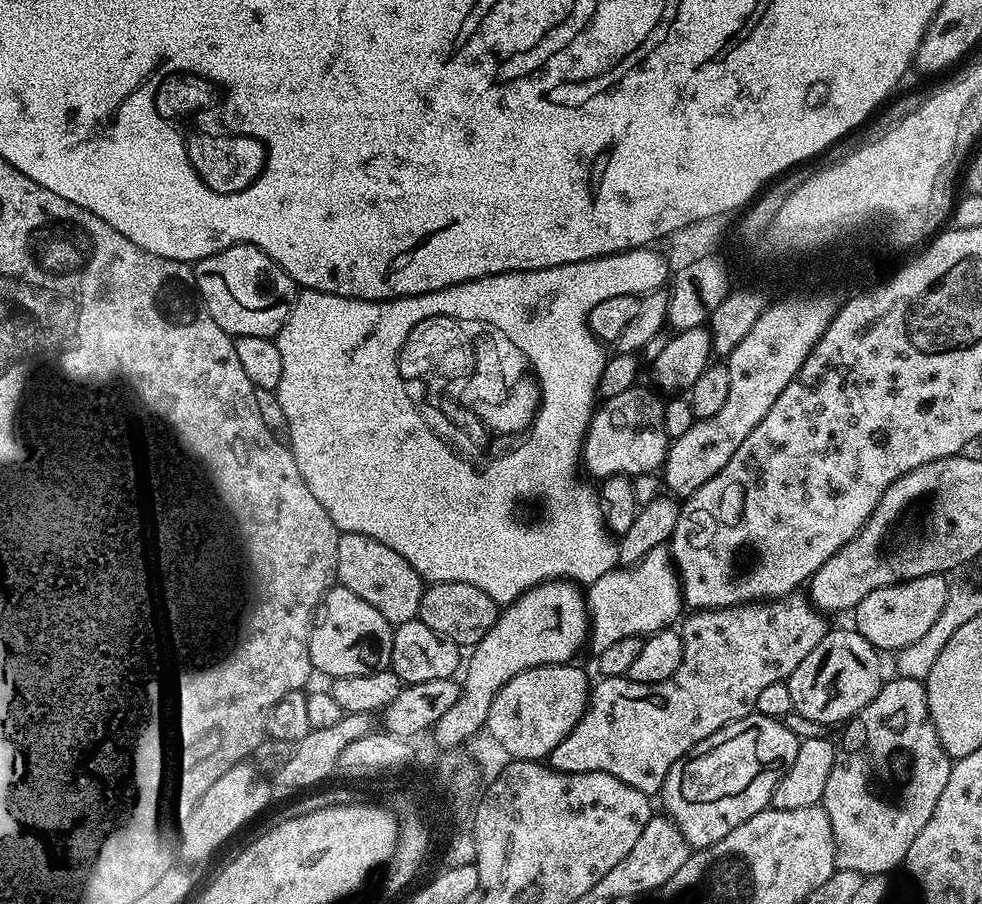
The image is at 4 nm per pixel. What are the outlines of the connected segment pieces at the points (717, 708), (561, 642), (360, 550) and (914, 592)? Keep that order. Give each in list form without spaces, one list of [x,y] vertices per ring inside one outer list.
[[[800,590],[790,592],[787,596],[778,596],[775,600],[734,604],[729,608],[701,608],[689,611],[678,628],[684,647],[682,666],[678,666],[678,670],[674,670],[674,674],[670,674],[670,678],[666,678],[666,682],[654,682],[653,684],[634,682],[627,676],[606,676],[597,679],[597,684],[595,681],[591,685],[588,709],[582,714],[578,726],[574,726],[574,730],[570,730],[570,734],[566,734],[566,738],[562,738],[562,742],[558,742],[558,746],[554,746],[554,750],[546,757],[547,763],[556,772],[610,774],[614,778],[626,782],[626,786],[634,786],[634,790],[642,790],[649,798],[655,797],[659,793],[660,787],[666,782],[666,774],[670,774],[670,766],[674,766],[674,762],[678,762],[678,758],[682,758],[695,744],[702,742],[702,738],[710,738],[710,734],[722,730],[722,726],[753,715],[756,712],[758,693],[765,686],[770,686],[774,682],[787,681],[788,675],[794,670],[798,670],[798,662],[802,662],[802,658],[806,658],[806,654],[810,654],[810,650],[814,650],[814,646],[818,646],[818,642],[822,642],[822,638],[830,631],[830,624],[824,620],[827,620],[825,613],[815,608],[807,595]]]
[[[563,578],[549,580],[548,583],[525,592],[513,604],[507,605],[497,615],[494,626],[490,626],[486,638],[482,638],[482,642],[471,645],[469,652],[472,653],[469,656],[467,653],[466,663],[462,668],[464,680],[459,681],[460,697],[458,702],[454,702],[454,706],[450,706],[450,710],[446,710],[446,714],[442,714],[442,718],[438,718],[434,729],[437,749],[459,749],[461,746],[467,745],[472,737],[487,725],[488,711],[498,690],[502,690],[502,686],[506,686],[506,682],[510,682],[510,678],[514,678],[514,674],[522,674],[522,670],[530,670],[547,664],[567,664],[575,661],[577,659],[576,651],[583,644],[585,647],[589,636],[588,601],[581,585],[573,581]]]
[[[340,532],[336,579],[343,587],[354,590],[358,598],[370,602],[370,606],[374,606],[374,610],[378,610],[378,614],[382,614],[382,618],[386,618],[393,626],[419,617],[425,581],[420,579],[414,566],[402,558],[402,554],[394,554],[390,546],[382,546],[382,542],[366,534]]]
[[[943,575],[923,576],[913,580],[904,580],[900,584],[882,586],[878,590],[870,590],[870,594],[866,594],[866,598],[862,598],[862,602],[858,602],[858,606],[854,610],[855,631],[860,632],[862,638],[866,638],[866,642],[870,642],[884,654],[887,652],[895,654],[901,648],[910,646],[910,642],[918,642],[918,638],[922,638],[922,634],[926,634],[926,630],[930,630],[930,626],[934,626],[934,622],[938,622],[938,614],[942,614],[942,610],[946,606],[950,584],[944,580],[947,579]]]

